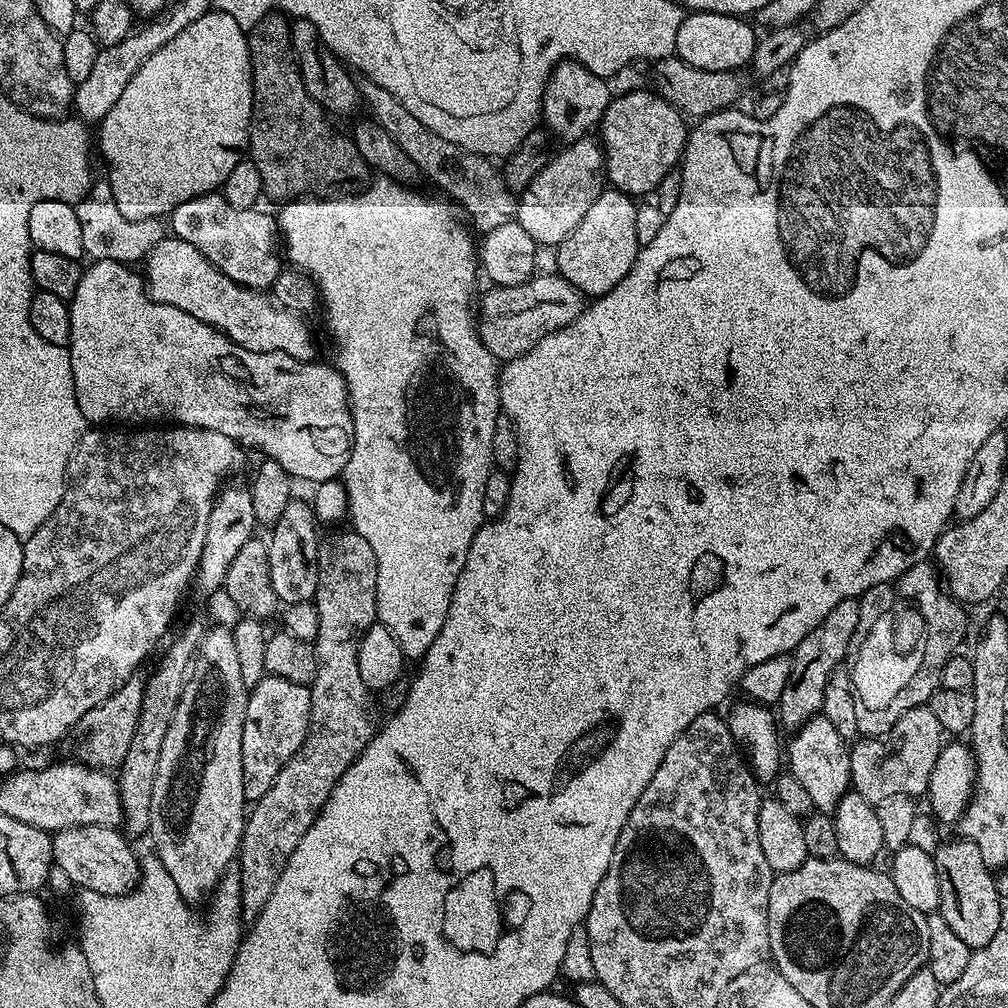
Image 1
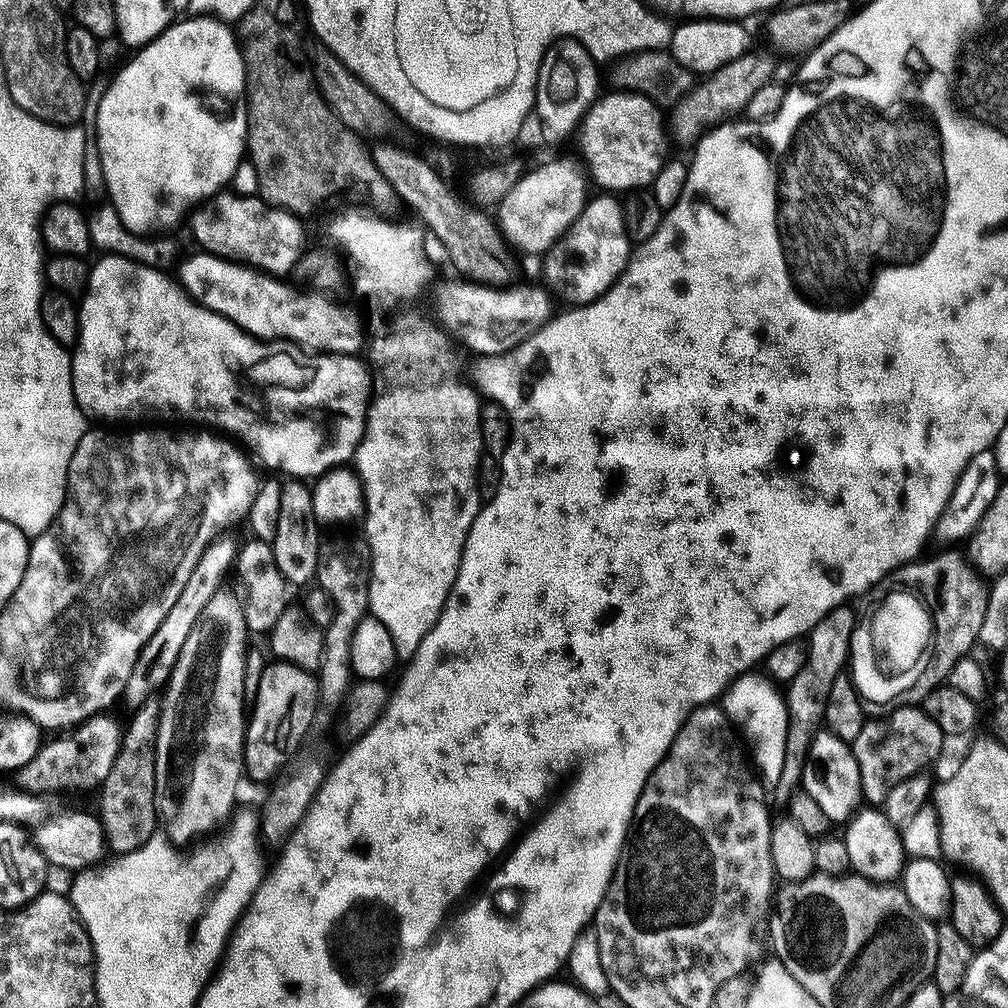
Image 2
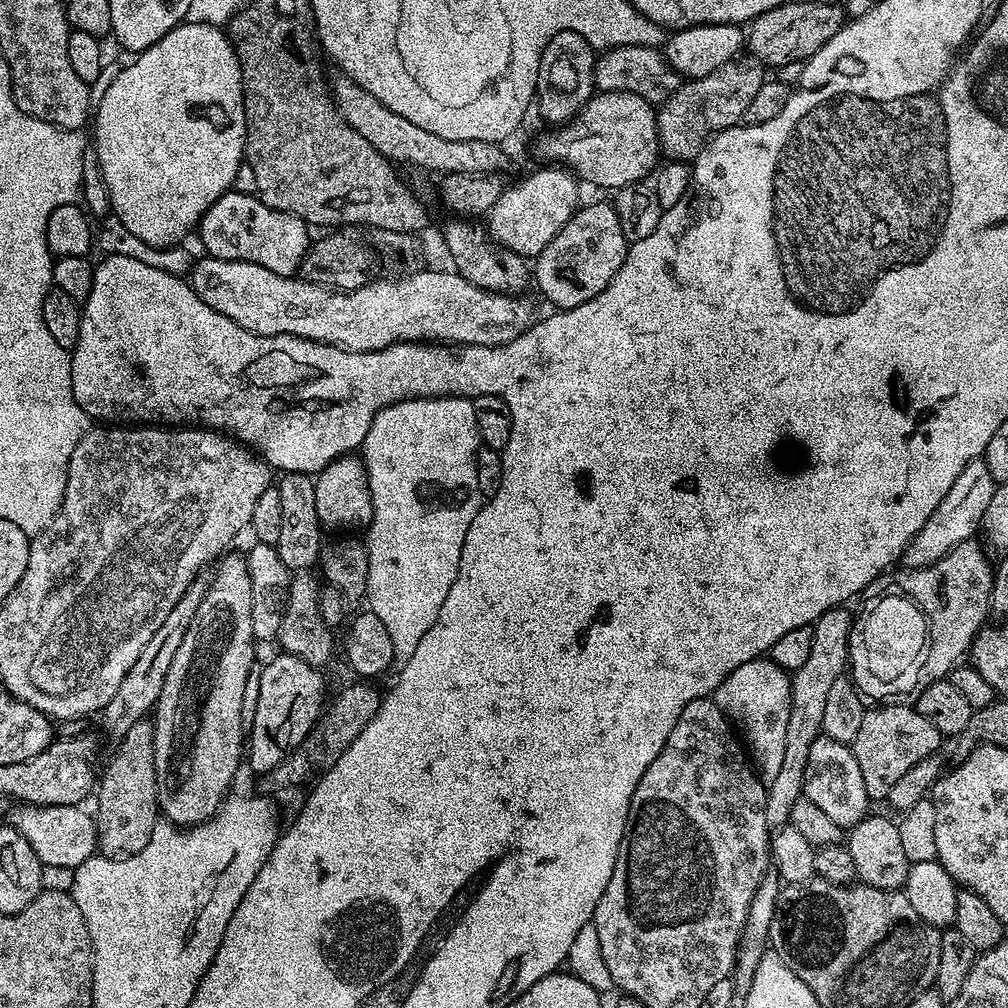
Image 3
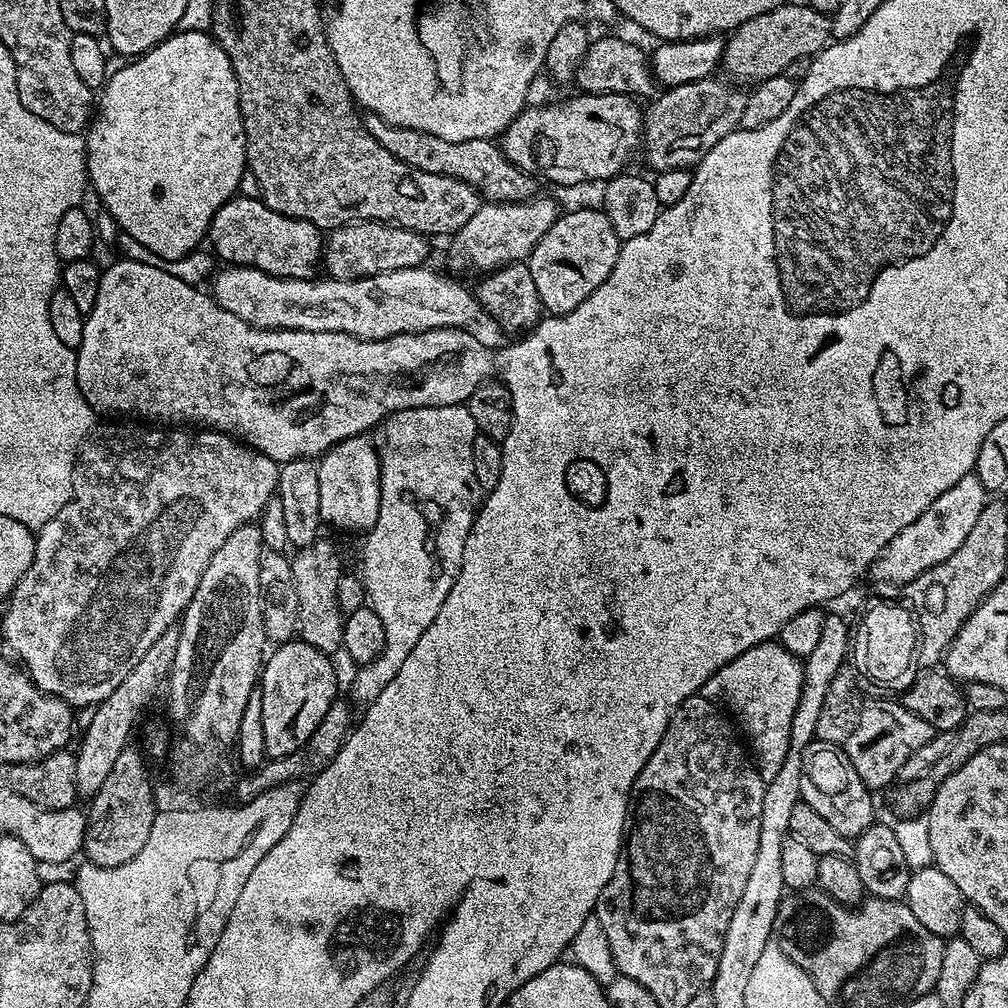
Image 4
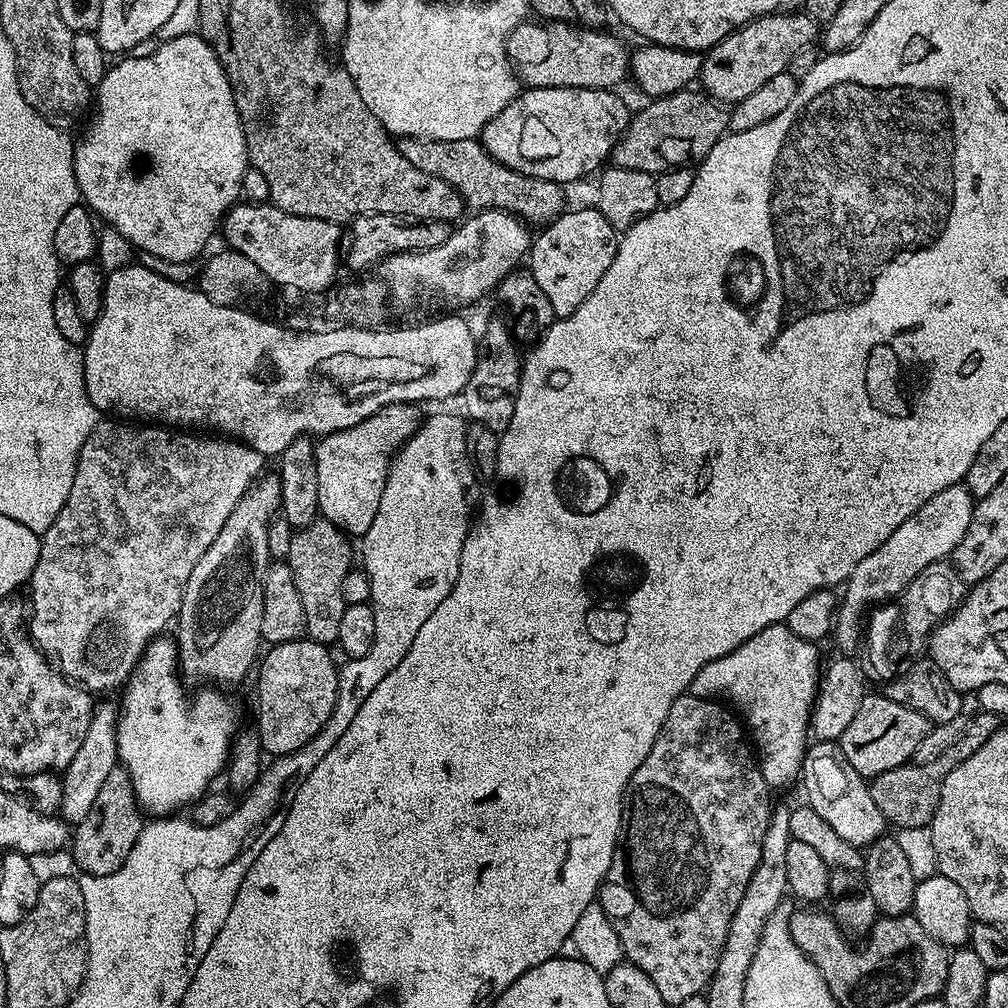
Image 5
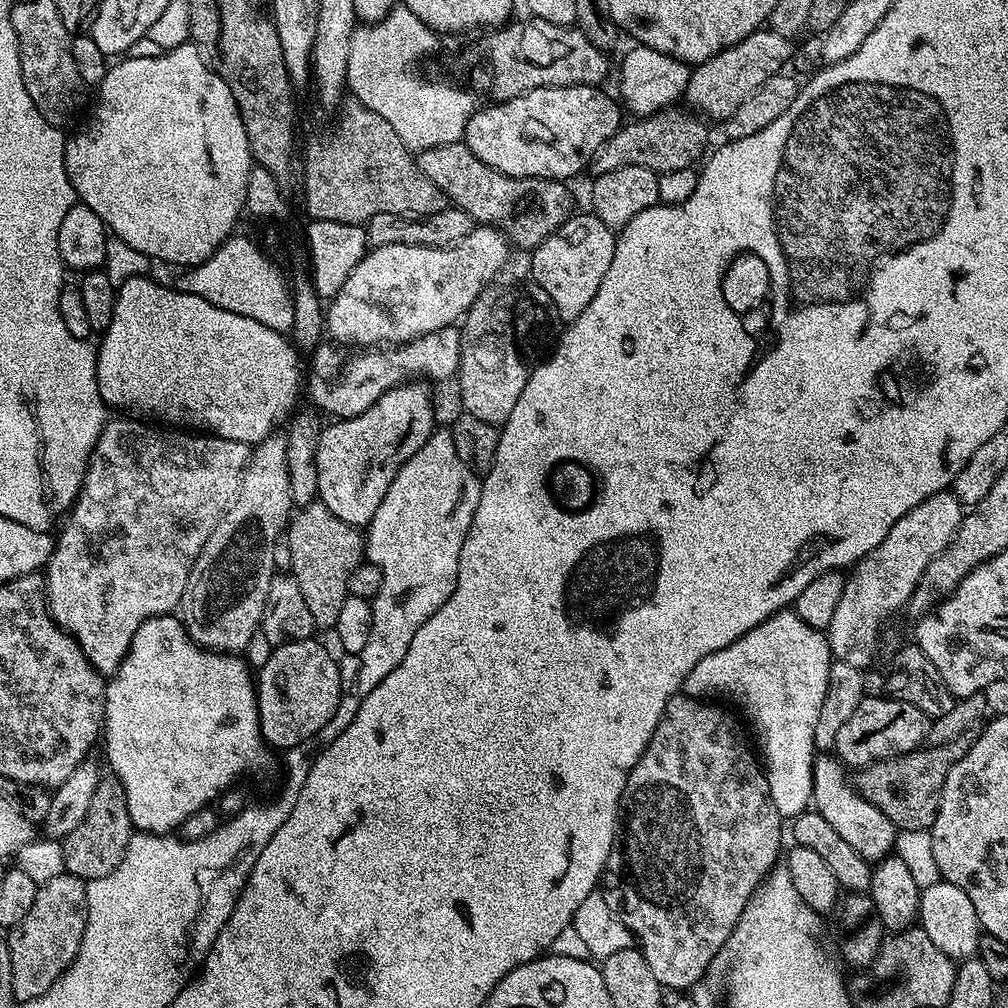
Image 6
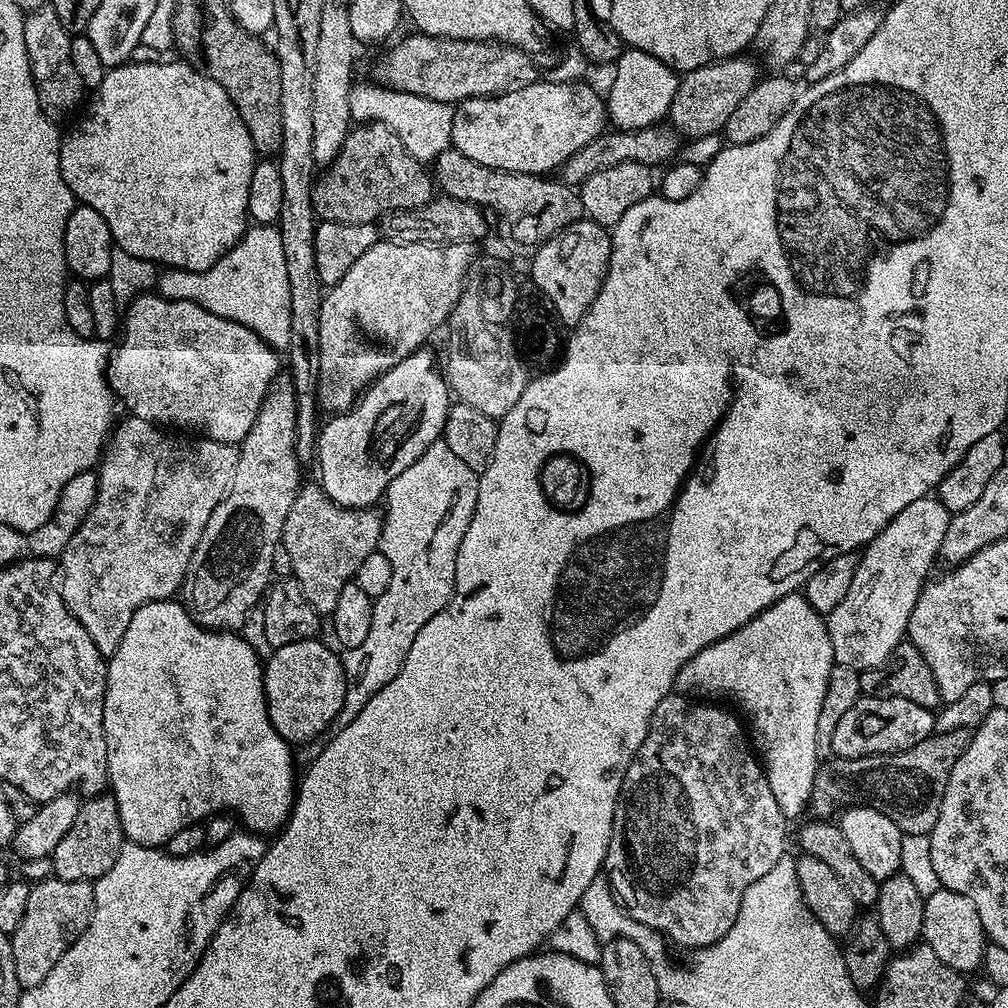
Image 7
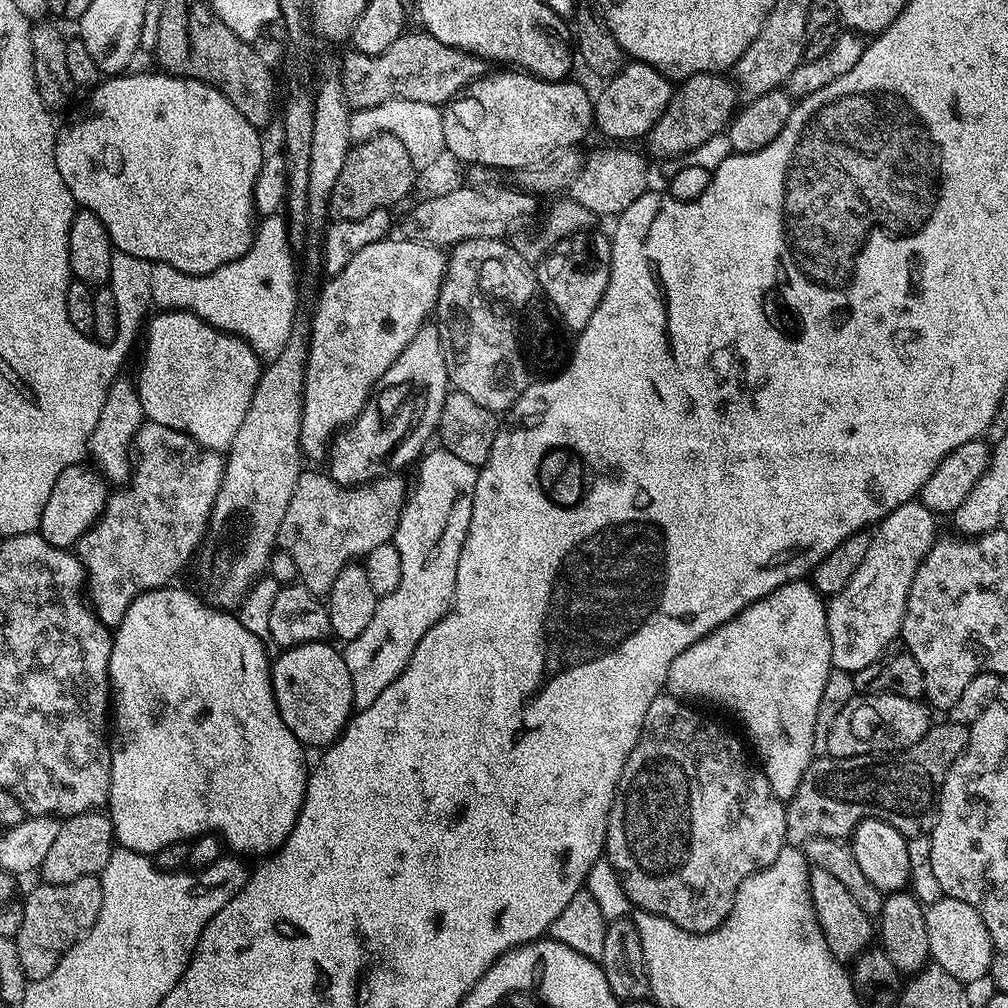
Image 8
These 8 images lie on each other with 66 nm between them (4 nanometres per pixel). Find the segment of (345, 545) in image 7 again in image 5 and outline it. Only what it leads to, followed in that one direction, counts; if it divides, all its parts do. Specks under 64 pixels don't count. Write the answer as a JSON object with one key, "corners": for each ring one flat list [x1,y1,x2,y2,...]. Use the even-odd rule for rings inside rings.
{"corners":[[323,518,299,529,290,542,290,554,286,563,294,574,298,594,302,598,302,610,306,610,307,639,322,645,332,646,338,641,338,626,342,622,345,603,342,582,354,568,349,537,339,528]]}

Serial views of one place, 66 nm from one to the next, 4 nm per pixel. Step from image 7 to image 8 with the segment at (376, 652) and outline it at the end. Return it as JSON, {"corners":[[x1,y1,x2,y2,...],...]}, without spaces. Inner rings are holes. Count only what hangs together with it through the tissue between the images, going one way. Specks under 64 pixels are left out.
{"corners":[[436,446,430,452,419,461,416,485,411,485,391,539,401,558,398,586,393,593,377,599,374,618,370,618,366,630,342,648,346,670,350,670,350,682,354,682,352,706,356,710,374,706,374,698,406,671,426,630,452,607,458,578,458,554,462,554,470,526,478,468,470,462,462,462,462,458,450,454,442,446]]}

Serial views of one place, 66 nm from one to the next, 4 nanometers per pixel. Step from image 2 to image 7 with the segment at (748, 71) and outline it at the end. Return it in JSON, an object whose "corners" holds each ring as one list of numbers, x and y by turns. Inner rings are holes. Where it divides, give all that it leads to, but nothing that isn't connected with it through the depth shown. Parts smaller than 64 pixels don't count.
{"corners":[[671,126,642,130,605,130,598,138,586,142,586,146,578,150,578,154,568,159,564,167,559,169,558,176,566,184,579,186,586,182,586,178,590,178,590,174,598,174,598,170,610,170,610,166,618,166,622,162,664,166,677,159,676,151,679,150,680,143,682,143,681,137]]}

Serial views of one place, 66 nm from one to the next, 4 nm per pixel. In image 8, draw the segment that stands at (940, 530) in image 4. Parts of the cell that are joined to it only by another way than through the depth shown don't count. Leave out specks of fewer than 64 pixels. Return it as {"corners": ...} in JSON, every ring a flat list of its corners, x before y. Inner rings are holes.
{"corners":[[914,499,910,502,906,502,902,506,898,506,898,510,894,510,886,519,875,525,874,531,870,536,870,550,866,550,866,559,862,562,862,566,858,566,858,570,854,570,854,578,850,578,850,582,846,582,846,590,842,590,837,596,831,597,826,604,833,668,851,673,857,672,858,670,866,670,866,666,870,666,870,662,874,662,879,656,883,656,885,652,893,647,892,639,895,641,897,637,899,637,900,627,904,621,904,615,906,614,906,598,910,594,910,586,914,582,914,574,918,574,918,566,924,561,926,554,932,549,932,545,935,544,938,539,936,520,938,520,937,513,929,510,925,504,921,504,919,499]]}

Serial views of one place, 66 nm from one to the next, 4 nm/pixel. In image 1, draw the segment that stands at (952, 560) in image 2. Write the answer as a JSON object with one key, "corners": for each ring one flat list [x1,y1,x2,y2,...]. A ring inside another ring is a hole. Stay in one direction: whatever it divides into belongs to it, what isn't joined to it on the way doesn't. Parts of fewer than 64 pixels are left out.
{"corners":[[931,563,915,564,910,570,906,570,894,581,895,587,900,587,901,597,915,597,920,602,920,607,924,610,925,616,931,623,931,640,929,640,928,656,926,668,914,677,914,700,921,705,927,705,931,700,933,692,940,687,940,675,942,666,951,656,957,655,960,644,960,635,968,628,968,616,965,605,954,599,942,583,937,569]]}

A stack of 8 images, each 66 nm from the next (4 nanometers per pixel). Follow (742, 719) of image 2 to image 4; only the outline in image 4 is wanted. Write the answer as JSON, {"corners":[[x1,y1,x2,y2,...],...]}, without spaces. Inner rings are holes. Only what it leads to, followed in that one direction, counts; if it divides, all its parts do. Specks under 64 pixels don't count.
{"corners":[[779,642,759,644,738,654,738,658,726,662,726,666,719,668,704,683,702,695,731,713,738,724,740,719,739,727,742,732,744,727,743,735,752,739,754,763,765,782,772,780,786,762,794,712,798,710,803,685,804,666,801,657,790,654,790,650,783,648]]}

